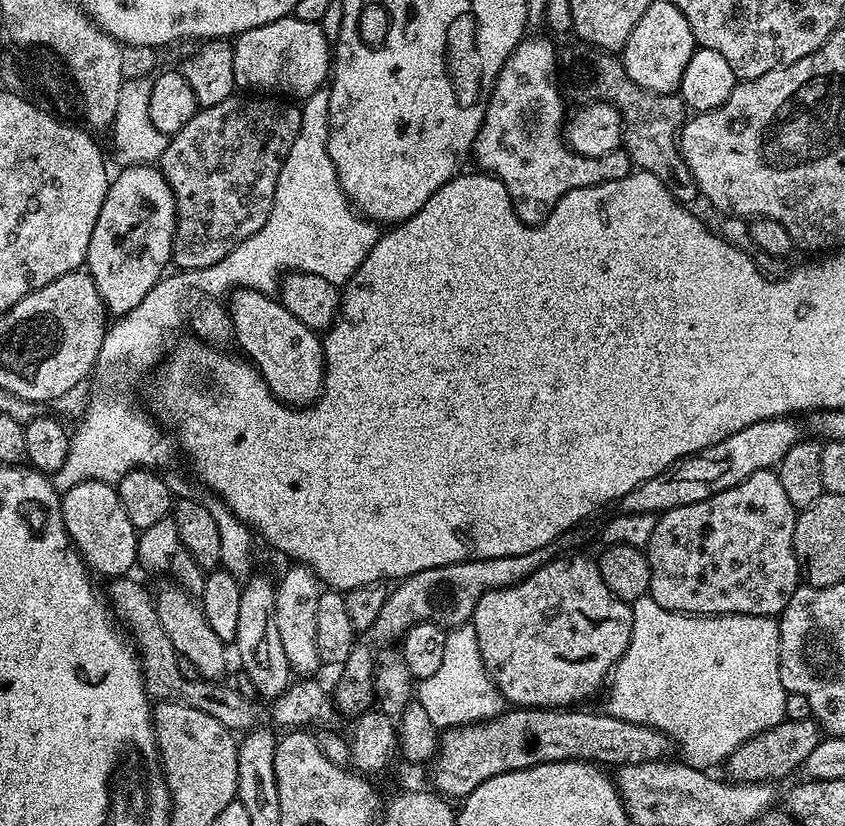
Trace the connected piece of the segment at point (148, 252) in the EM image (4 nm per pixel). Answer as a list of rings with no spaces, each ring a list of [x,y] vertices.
[[[151,163],[133,164],[117,172],[108,185],[106,202],[102,202],[102,214],[98,214],[98,222],[94,222],[94,234],[90,234],[86,271],[98,286],[107,311],[119,318],[134,310],[134,306],[150,294],[152,287],[165,275],[164,267],[169,267],[172,236],[176,232],[176,199],[159,167]]]

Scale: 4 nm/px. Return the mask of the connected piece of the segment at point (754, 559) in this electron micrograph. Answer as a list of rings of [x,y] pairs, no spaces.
[[[775,471],[750,474],[746,482],[738,482],[738,486],[730,486],[730,490],[722,490],[722,494],[714,494],[702,502],[690,502],[690,506],[678,506],[674,510],[663,513],[654,526],[654,534],[650,534],[650,542],[646,546],[646,555],[650,566],[650,600],[656,608],[665,608],[671,612],[686,612],[694,616],[770,616],[779,617],[784,611],[786,602],[795,594],[802,577],[800,567],[794,554],[794,526],[798,509],[786,498],[786,490],[782,490],[782,482]]]

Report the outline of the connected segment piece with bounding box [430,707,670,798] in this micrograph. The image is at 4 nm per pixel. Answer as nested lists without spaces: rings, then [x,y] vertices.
[[[517,707],[501,711],[491,720],[477,720],[443,729],[438,751],[430,764],[431,787],[445,798],[463,798],[498,774],[526,770],[536,764],[553,764],[563,760],[591,762],[597,766],[637,764],[659,760],[670,748],[668,737],[661,735],[656,728],[626,722],[603,711],[580,711],[584,710]]]

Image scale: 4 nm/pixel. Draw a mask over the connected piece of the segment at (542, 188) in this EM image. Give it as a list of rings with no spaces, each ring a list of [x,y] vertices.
[[[531,36],[521,40],[506,58],[494,82],[492,93],[488,95],[488,105],[484,107],[482,126],[472,144],[471,155],[474,160],[476,156],[475,167],[481,173],[495,176],[502,182],[502,186],[506,186],[517,218],[523,224],[535,226],[547,220],[554,206],[570,190],[626,178],[634,171],[634,165],[628,153],[623,150],[605,156],[583,156],[568,147],[564,100],[560,97],[559,86],[556,85],[556,48],[540,36]]]

